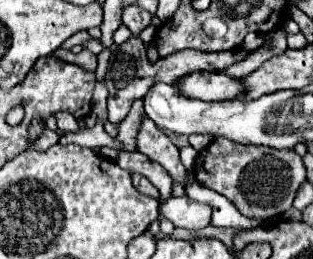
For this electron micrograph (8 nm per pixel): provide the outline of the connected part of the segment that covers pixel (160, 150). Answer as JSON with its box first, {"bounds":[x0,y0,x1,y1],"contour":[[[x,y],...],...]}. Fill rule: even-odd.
{"bounds":[137,113,189,185],"contour":[[[145,113],[141,117],[141,129],[137,133],[137,151],[165,167],[165,171],[173,177],[175,183],[181,185],[189,183],[189,173],[179,161],[179,149],[171,143],[171,139],[163,131],[157,129],[157,125]]]}

